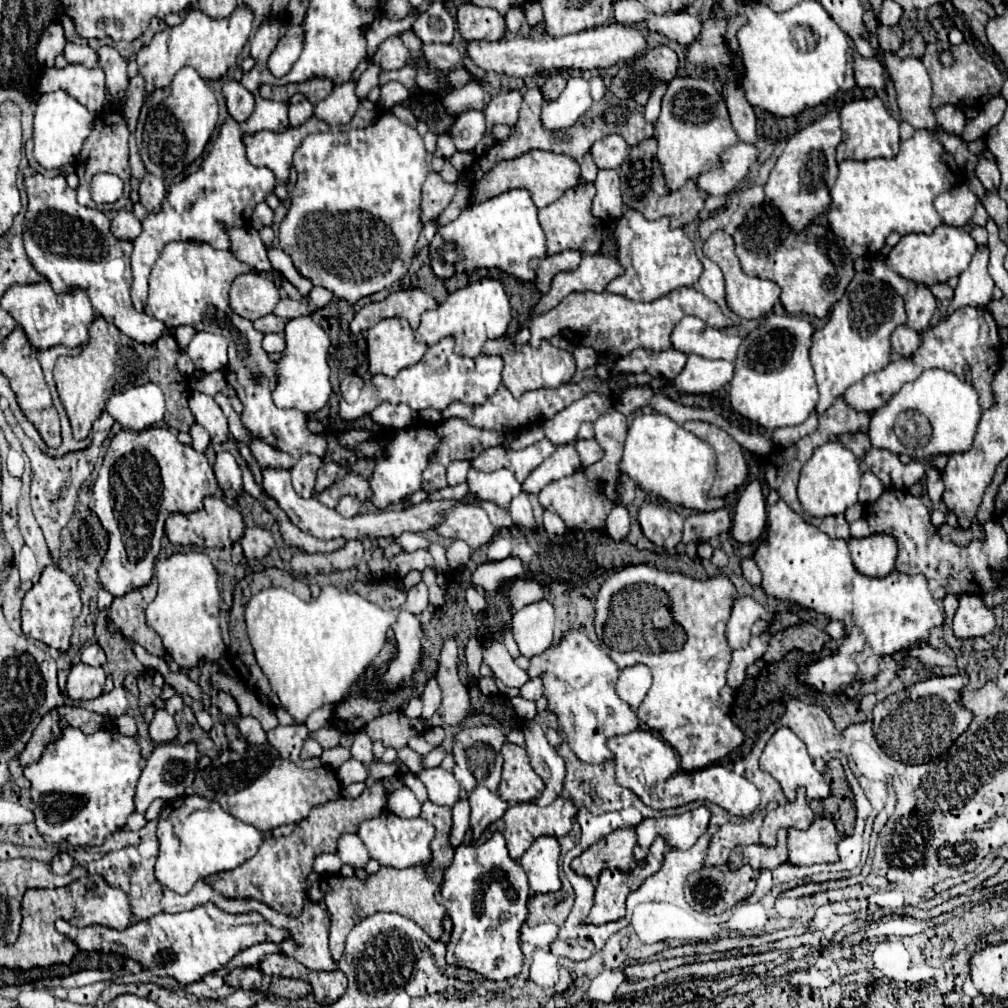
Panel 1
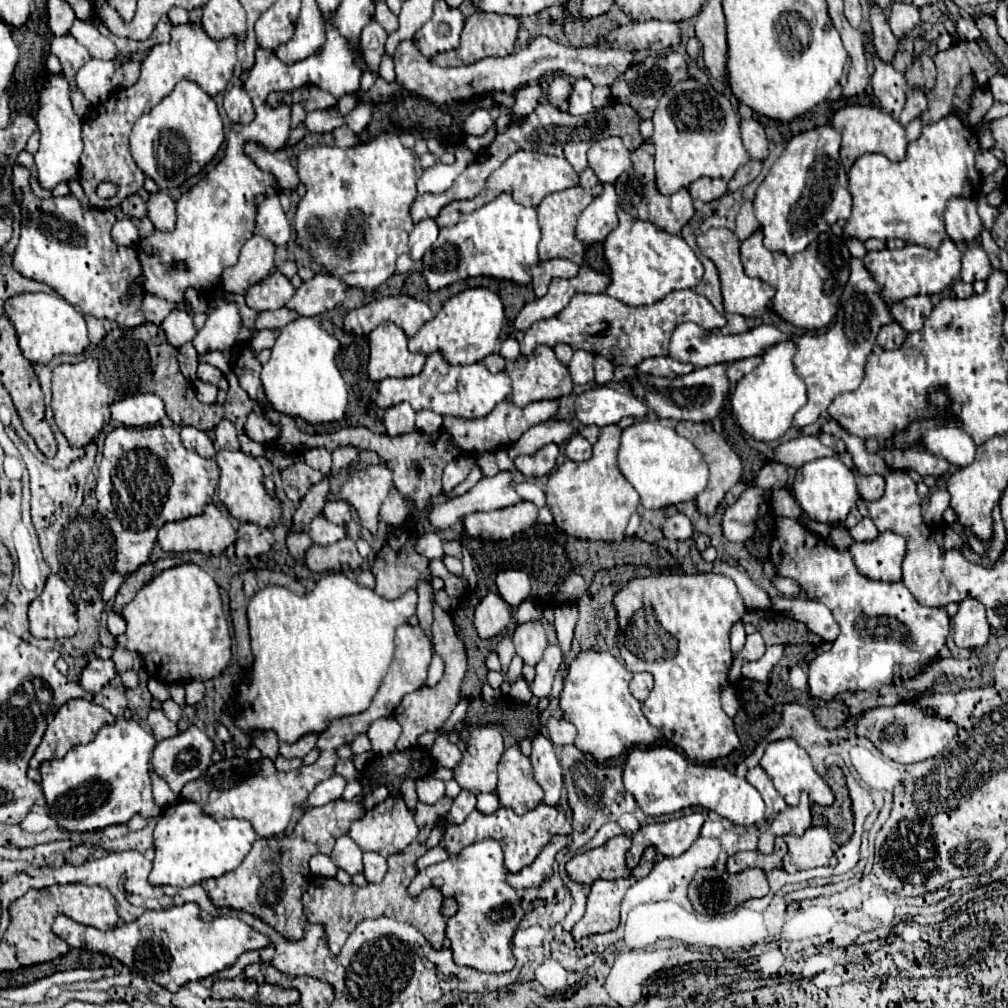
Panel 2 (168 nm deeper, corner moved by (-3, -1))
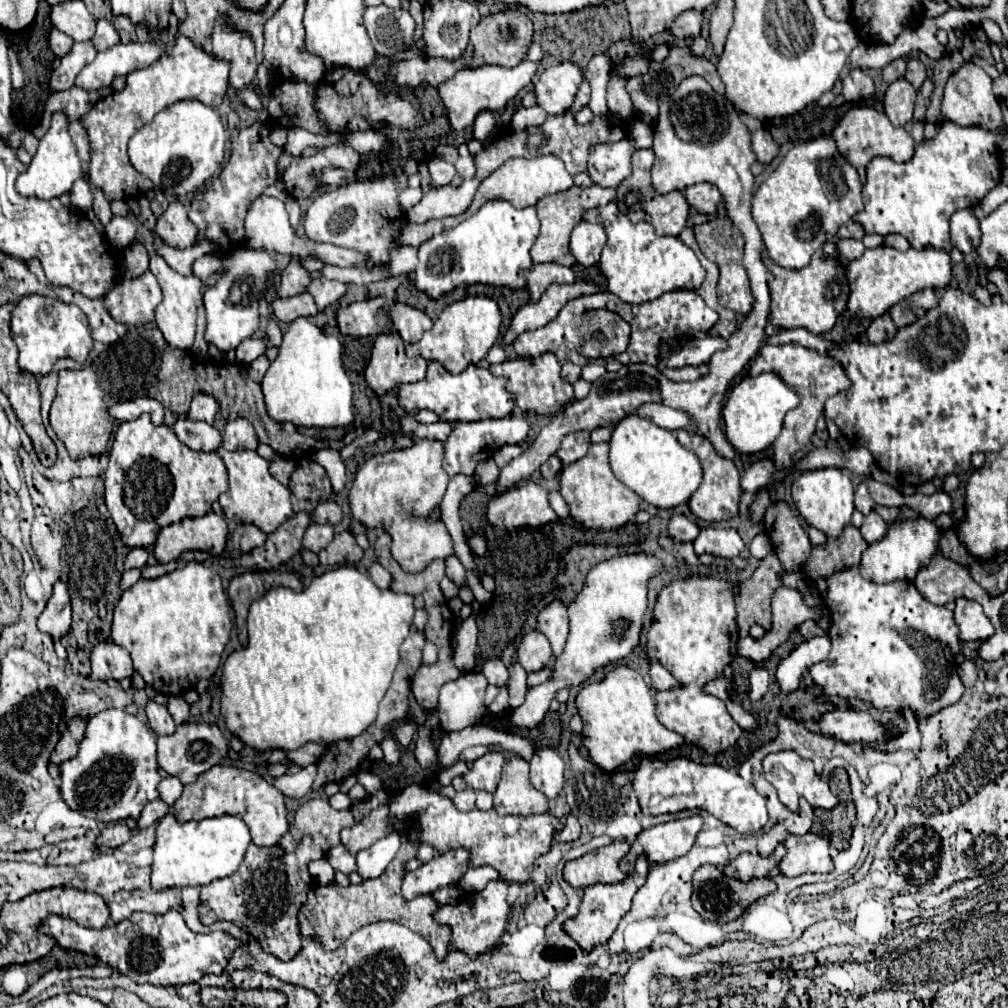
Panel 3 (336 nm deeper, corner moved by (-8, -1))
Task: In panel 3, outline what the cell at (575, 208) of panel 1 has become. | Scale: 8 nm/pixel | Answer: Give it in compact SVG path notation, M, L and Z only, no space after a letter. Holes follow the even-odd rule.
M592 185L592 187L572 187L568 191L556 193L556 195L546 195L536 203L536 211L538 211L538 219L542 223L540 227L540 235L532 247L532 259L534 263L560 263L560 265L568 265L572 267L576 263L576 257L570 251L570 233L572 229L582 221L584 211L600 207L610 203L616 197L616 189L604 189L600 185Z

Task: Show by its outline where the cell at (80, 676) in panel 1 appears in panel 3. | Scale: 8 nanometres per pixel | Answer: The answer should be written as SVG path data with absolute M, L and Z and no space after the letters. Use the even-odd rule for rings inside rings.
M110 641L98 643L90 655L90 661L92 661L90 677L94 681L108 681L108 679L120 681L124 677L132 677L134 673L130 653Z

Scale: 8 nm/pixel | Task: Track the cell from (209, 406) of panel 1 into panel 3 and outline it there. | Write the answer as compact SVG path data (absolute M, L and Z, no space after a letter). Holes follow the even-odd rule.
M234 419L234 421L228 421L222 439L224 439L222 447L228 449L228 451L256 449L256 445L258 445L254 427L252 427L252 423L246 421L246 419Z

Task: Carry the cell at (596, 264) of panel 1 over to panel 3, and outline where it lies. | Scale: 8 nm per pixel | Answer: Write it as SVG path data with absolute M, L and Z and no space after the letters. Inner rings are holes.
M574 281L570 285L552 283L546 289L546 293L540 301L524 305L514 315L514 319L510 323L510 329L504 335L504 343L508 345L520 333L532 331L532 329L538 329L538 327L544 327L546 323L550 323L560 313L560 309L566 305L566 301L576 299L580 295L592 295L592 293L598 293L598 291L600 291L600 287L596 283L586 283L586 281Z

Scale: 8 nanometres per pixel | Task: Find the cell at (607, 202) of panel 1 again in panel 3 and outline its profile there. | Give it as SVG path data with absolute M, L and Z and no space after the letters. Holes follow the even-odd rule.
M580 221L574 231L572 231L572 239L570 239L570 249L574 253L574 257L578 259L578 263L590 267L596 265L600 261L600 253L606 245L606 229L600 223L588 223L588 221Z

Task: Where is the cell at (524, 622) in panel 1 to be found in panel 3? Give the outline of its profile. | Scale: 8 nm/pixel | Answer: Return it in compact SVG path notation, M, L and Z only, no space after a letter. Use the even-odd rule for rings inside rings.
M532 629L528 633L524 633L518 649L516 649L518 661L520 665L530 673L530 671L540 671L544 669L550 659L552 659L552 651L550 651L550 643L544 637L544 633L540 633L538 629Z

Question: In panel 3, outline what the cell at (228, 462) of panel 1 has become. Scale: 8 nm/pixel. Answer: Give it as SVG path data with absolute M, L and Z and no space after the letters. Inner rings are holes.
M224 447L218 449L220 457L224 459L228 467L230 487L226 493L220 495L222 511L226 511L228 517L238 519L240 523L252 523L264 533L274 533L286 519L294 515L292 503L290 503L290 489L280 485L270 473L268 473L268 461L262 459L256 451L226 451Z

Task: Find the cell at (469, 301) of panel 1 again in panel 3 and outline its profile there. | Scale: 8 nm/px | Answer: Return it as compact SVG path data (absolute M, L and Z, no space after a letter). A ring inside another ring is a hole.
M466 297L452 305L448 305L440 317L434 321L434 327L424 333L424 337L416 343L406 345L406 353L410 357L422 355L428 361L440 361L450 373L462 373L466 365L480 363L500 335L502 315L498 303L490 297Z

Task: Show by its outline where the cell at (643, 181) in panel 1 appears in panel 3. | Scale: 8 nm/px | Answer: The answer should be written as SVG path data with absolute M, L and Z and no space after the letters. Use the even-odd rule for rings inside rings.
M638 149L634 153L634 157L632 157L632 175L618 185L618 209L632 223L648 221L656 229L658 235L680 235L680 231L688 223L690 205L680 191L674 191L672 197L670 195L660 195L660 193L654 191L652 181L650 181L650 167L652 165L654 165L652 149Z

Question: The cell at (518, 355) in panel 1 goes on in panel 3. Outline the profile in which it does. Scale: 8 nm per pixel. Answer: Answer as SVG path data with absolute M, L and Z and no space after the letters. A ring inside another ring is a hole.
M542 353L536 359L514 359L514 361L504 361L498 365L490 365L490 371L494 375L506 377L508 379L508 391L516 395L516 403L524 413L542 413L550 415L560 411L566 403L574 399L574 389L568 381L560 377L560 363L554 353Z

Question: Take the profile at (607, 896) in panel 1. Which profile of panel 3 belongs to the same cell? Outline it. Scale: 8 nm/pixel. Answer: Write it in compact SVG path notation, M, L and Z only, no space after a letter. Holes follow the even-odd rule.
M640 855L638 861L636 861L636 867L632 871L632 875L628 875L624 881L612 883L612 885L608 885L608 883L596 883L596 885L590 885L590 887L584 889L580 913L564 923L564 931L582 947L582 951L588 953L592 947L602 945L602 943L606 943L612 937L612 933L616 931L620 919L630 909L630 901L632 901L634 893L638 891L638 887L644 885L644 881L648 877L648 871L650 871L648 857Z

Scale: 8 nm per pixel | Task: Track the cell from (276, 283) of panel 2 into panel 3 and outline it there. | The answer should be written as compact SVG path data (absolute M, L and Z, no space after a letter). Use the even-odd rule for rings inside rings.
M292 261L284 271L282 271L282 279L280 285L276 289L276 297L278 299L286 299L286 297L294 297L298 293L304 293L306 287L310 285L310 277L304 271L304 267L300 265L300 261Z

